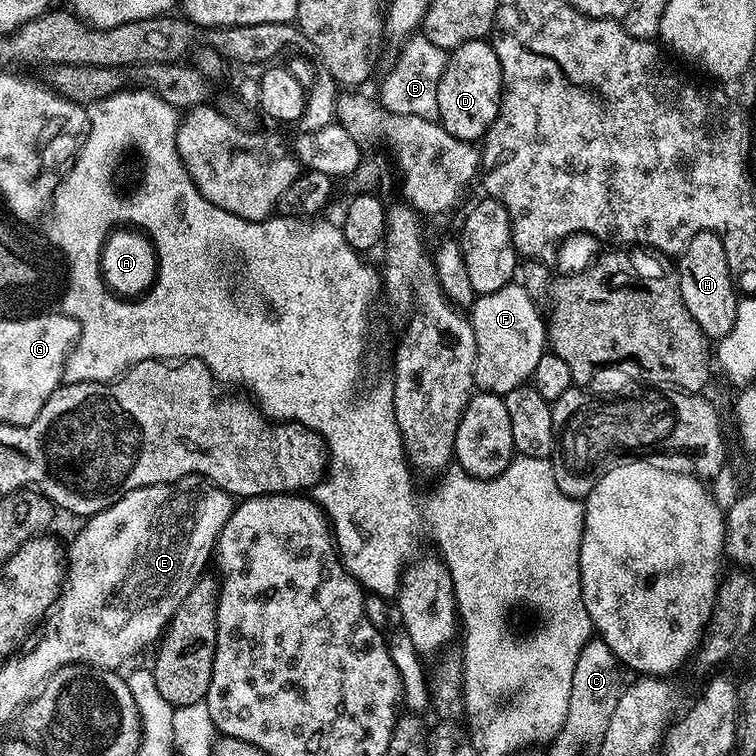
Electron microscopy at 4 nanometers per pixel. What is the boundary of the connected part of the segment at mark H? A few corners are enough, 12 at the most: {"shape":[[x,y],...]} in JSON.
{"shape":[[699,232],[680,260],[686,310],[709,341],[734,326],[738,295],[726,250]]}

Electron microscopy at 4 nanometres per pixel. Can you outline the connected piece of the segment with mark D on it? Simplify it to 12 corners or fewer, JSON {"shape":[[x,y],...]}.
{"shape":[[487,39],[451,49],[438,123],[479,141],[503,87]]}

